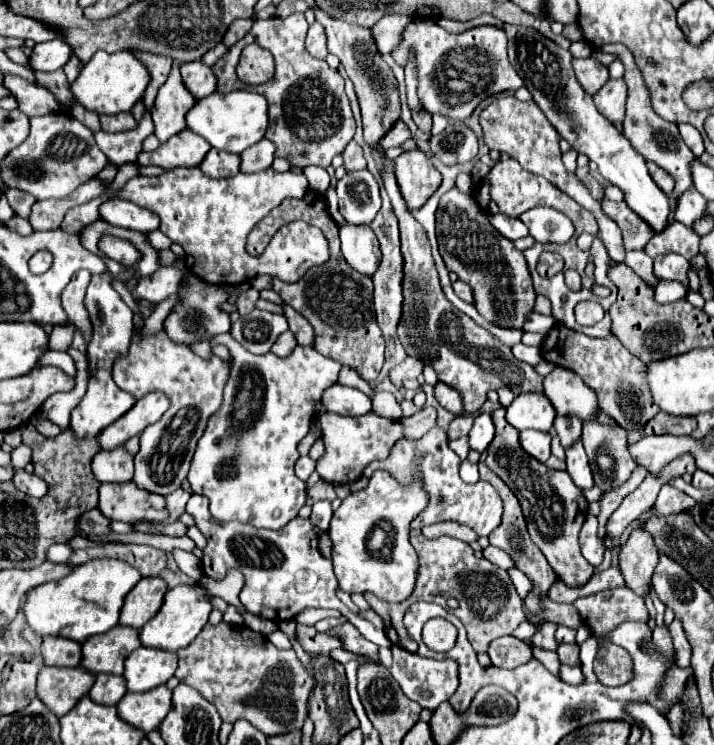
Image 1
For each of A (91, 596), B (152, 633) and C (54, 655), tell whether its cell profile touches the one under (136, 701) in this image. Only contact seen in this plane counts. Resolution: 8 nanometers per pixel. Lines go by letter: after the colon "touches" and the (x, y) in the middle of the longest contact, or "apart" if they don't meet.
A: apart
B: apart
C: apart

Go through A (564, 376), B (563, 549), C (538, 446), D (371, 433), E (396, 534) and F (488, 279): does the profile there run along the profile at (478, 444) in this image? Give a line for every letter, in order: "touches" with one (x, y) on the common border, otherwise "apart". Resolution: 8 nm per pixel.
A: apart
B: touches (495, 431)
C: apart
D: apart
E: apart
F: apart

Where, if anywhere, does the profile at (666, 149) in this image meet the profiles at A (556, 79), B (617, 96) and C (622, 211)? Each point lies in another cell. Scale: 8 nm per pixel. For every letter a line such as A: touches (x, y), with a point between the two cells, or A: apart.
A: touches (634, 147)
B: touches (626, 99)
C: apart

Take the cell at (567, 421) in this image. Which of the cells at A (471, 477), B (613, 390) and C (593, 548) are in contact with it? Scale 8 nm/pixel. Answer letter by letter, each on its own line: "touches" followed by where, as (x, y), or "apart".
A: apart
B: apart
C: apart

